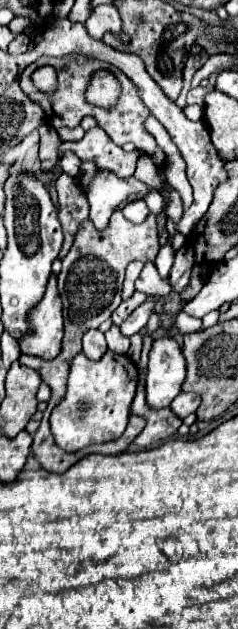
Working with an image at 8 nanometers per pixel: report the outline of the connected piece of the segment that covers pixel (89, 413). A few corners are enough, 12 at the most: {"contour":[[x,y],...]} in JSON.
{"contour":[[107,351],[71,363],[51,413],[65,453],[123,435],[137,365]]}

